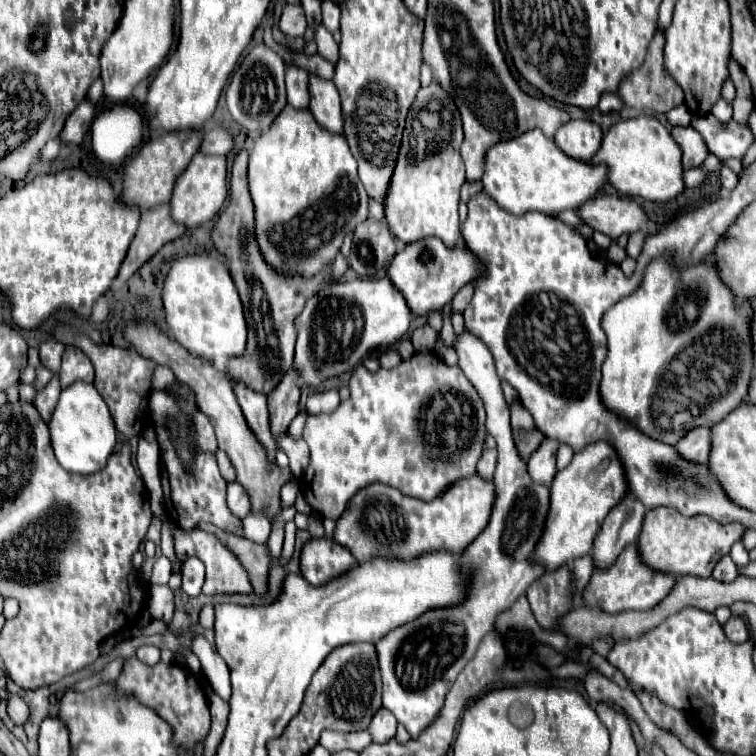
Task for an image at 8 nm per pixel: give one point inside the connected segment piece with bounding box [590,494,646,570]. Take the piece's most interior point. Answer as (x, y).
(622, 526)

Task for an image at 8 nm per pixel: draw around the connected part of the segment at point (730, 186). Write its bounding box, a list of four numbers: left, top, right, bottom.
[720,164,738,190]

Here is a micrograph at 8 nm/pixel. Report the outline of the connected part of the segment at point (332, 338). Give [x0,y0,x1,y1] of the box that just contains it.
[294,278,412,386]

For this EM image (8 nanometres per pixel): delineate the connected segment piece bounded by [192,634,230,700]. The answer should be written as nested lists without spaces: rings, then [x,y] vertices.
[[[196,634],[192,638],[192,652],[198,656],[202,670],[206,678],[210,680],[214,692],[220,698],[228,700],[230,698],[230,670],[226,662],[222,662],[220,654],[210,646],[210,642],[202,634]]]

